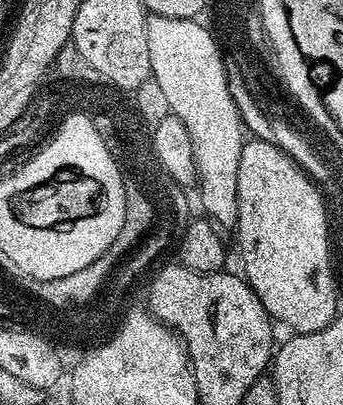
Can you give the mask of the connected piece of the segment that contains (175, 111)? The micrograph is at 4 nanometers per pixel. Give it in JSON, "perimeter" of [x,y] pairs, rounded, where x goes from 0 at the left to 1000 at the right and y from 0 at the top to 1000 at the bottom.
{"perimeter":[[[429,40],[440,193],[469,210],[499,281],[539,309],[557,341],[589,528],[641,563],[673,565],[691,546],[691,407],[714,311],[662,205],[653,128],[618,86],[569,47]]]}

